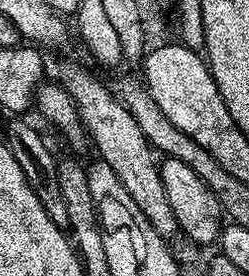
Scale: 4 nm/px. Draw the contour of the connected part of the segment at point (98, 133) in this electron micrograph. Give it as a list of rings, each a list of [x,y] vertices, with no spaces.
[[[59,60],[55,64],[54,79],[73,98],[77,106],[79,121],[88,141],[95,143],[99,151],[98,159],[117,174],[121,186],[125,186],[129,198],[149,218],[149,226],[157,230],[157,234],[164,238],[178,237],[180,235],[177,226],[177,218],[173,214],[173,206],[169,206],[169,194],[165,194],[165,182],[161,182],[159,173],[160,161],[157,153],[151,147],[150,140],[141,134],[141,126],[137,126],[137,118],[129,114],[129,110],[123,105],[114,91],[111,92],[90,72],[82,68],[75,60]]]

